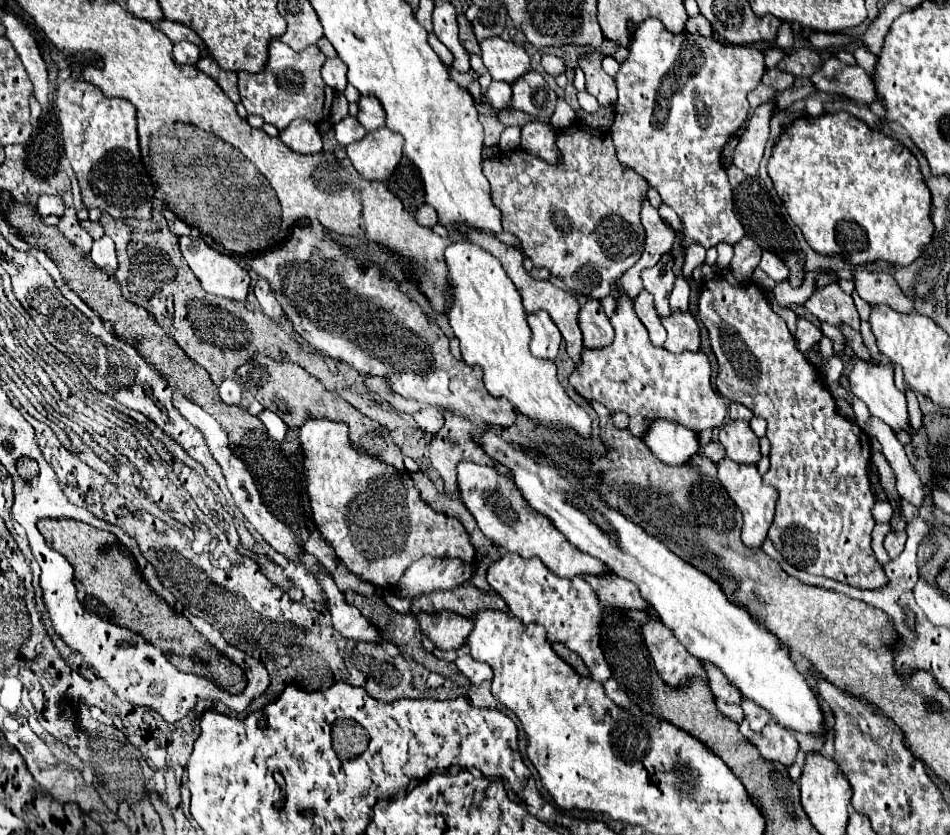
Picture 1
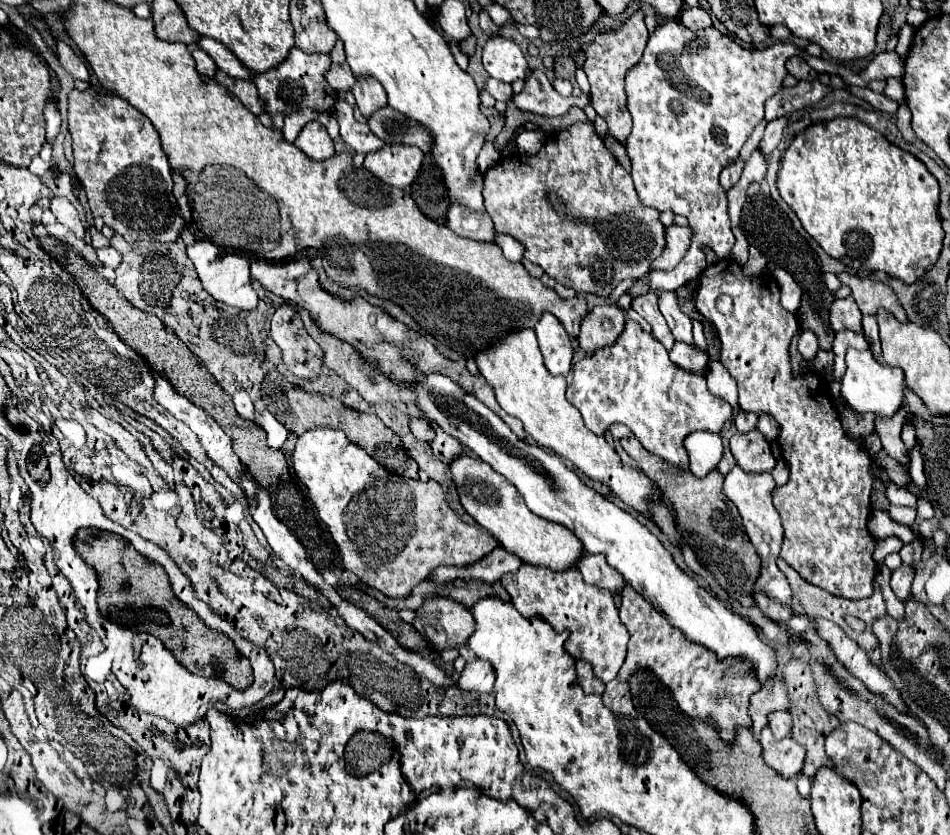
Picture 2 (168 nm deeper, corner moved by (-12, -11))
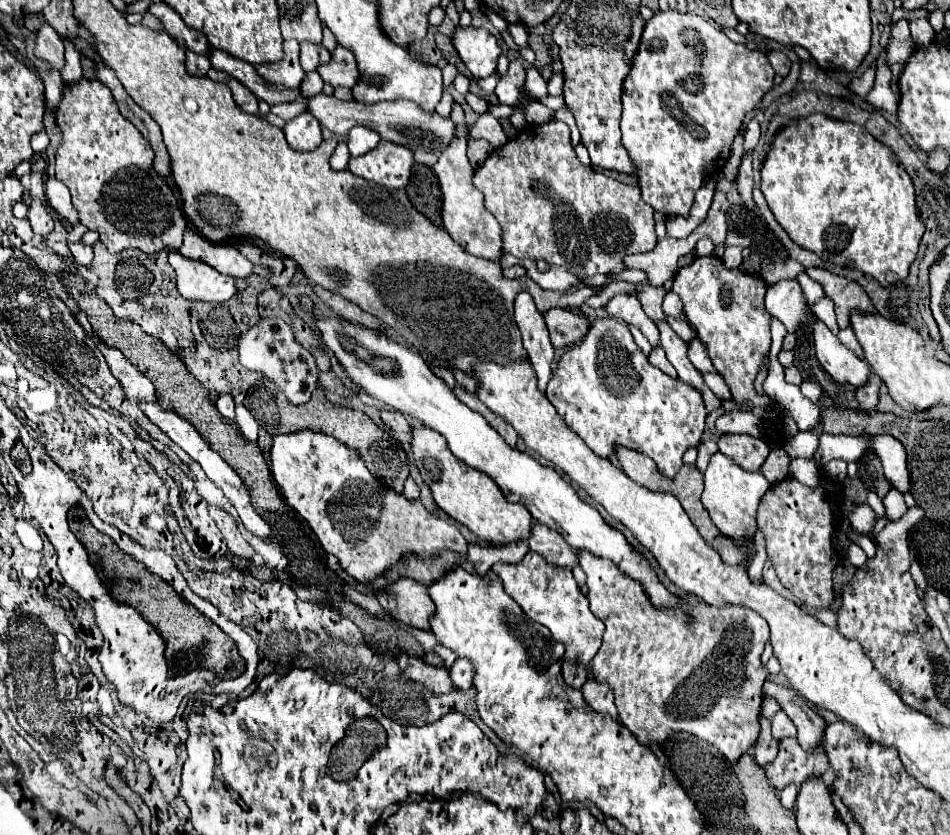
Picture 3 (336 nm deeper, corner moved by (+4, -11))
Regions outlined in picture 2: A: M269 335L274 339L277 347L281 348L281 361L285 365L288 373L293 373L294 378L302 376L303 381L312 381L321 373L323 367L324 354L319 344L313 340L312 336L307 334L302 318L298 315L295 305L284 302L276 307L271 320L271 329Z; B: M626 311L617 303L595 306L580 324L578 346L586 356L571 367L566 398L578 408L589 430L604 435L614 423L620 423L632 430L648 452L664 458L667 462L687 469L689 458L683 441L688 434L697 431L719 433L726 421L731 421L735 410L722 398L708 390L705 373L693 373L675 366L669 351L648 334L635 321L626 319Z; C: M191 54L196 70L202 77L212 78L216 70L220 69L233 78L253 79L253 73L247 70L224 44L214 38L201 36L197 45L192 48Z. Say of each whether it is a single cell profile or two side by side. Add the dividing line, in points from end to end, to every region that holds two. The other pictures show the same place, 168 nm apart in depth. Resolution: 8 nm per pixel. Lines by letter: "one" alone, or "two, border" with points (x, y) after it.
A: one
B: two, border (625, 318), (623, 330), (611, 345), (586, 354)
C: two, border (196, 46), (211, 57), (217, 68)

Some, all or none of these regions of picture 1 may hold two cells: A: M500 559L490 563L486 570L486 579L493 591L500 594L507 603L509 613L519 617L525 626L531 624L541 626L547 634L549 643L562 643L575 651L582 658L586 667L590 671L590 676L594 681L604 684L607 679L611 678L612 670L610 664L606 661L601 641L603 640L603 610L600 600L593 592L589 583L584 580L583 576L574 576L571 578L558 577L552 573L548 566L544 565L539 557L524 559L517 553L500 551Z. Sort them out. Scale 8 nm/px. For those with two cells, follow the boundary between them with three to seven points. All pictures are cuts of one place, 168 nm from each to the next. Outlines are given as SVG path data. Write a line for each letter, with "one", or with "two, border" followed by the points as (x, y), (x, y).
A: one

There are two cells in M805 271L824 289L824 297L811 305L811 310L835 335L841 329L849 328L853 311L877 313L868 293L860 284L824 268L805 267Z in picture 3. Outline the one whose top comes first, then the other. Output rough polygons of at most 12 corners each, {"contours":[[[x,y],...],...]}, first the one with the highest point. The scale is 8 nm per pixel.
{"contours":[[[805,267],[832,300],[840,329],[853,311],[877,313],[860,284],[824,268]],[[824,295],[811,305],[816,317],[835,335],[841,330],[831,299]]]}

